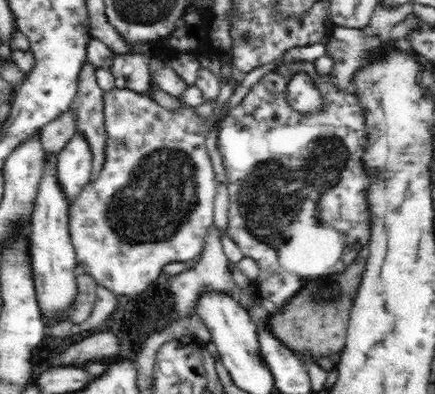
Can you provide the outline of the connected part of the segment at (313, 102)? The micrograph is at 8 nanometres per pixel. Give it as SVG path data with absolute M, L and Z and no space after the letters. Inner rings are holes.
M297 73L291 78L287 86L287 100L295 110L305 114L319 112L323 106L319 89L305 73Z

